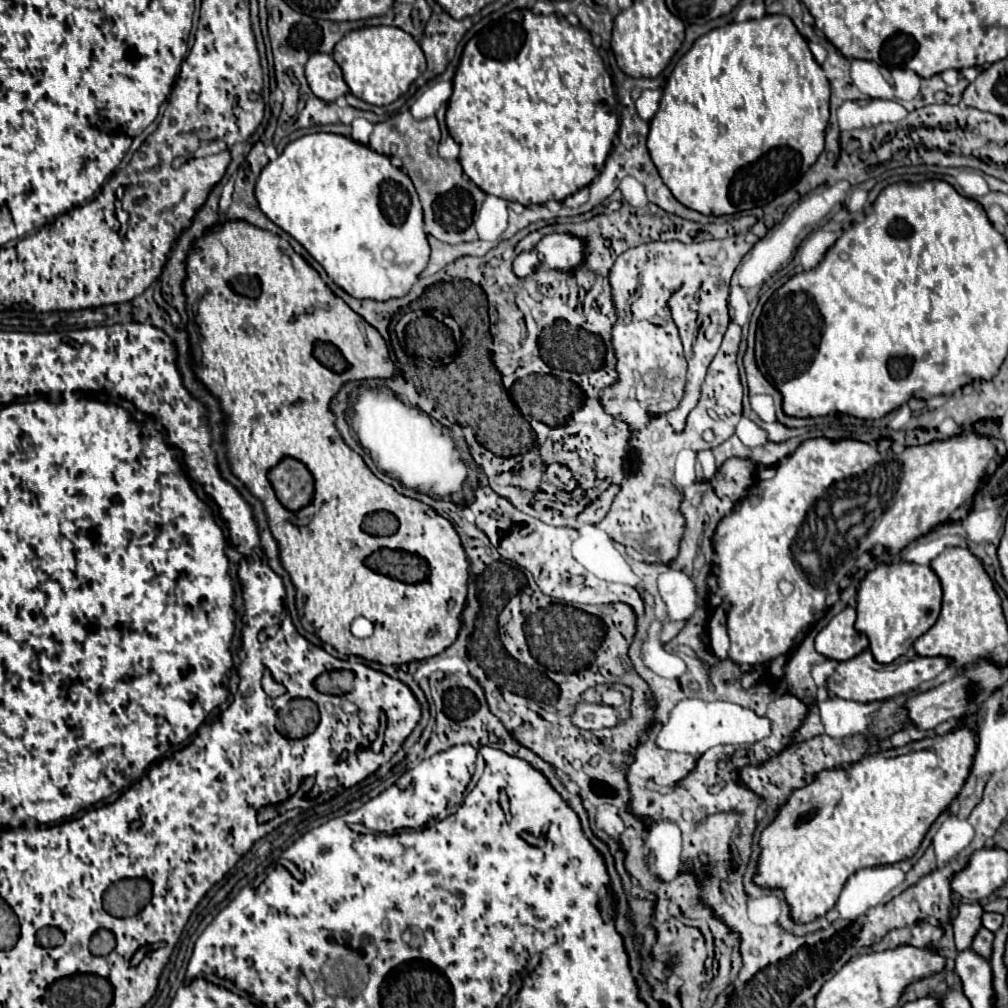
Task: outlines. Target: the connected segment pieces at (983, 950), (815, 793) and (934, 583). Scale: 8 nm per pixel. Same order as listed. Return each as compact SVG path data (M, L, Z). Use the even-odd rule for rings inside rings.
M980 930L982 934L980 934L980 942L978 944L972 944L972 948L974 950L978 950L978 954L982 954L982 958L986 958L986 960L990 960L990 956L992 956L992 940L994 940L994 934L990 932L990 930ZM976 946L980 946L980 948L976 948Z
M964 726L964 728L958 728L954 732L948 732L948 734L942 734L942 736L934 736L934 738L924 738L922 740L922 750L918 752L908 752L908 754L902 754L902 756L896 756L896 754L874 754L874 756L866 756L862 758L858 764L854 764L852 768L834 768L834 770L822 770L820 774L816 774L814 782L796 790L788 804L780 808L780 814L778 818L762 832L760 836L760 846L762 846L762 854L760 854L760 862L758 862L758 874L756 874L756 884L760 886L766 886L766 888L782 888L784 890L784 896L786 896L786 902L790 904L792 908L792 918L796 922L810 922L814 920L816 916L822 916L826 914L838 900L840 896L840 890L844 886L844 882L848 880L848 876L860 868L870 868L870 866L882 866L882 864L894 864L894 862L900 862L900 860L906 860L910 858L924 834L928 832L928 828L932 826L932 822L938 818L938 814L950 806L950 802L960 794L964 782L968 780L970 776L970 768L972 768L972 760L974 760L974 754L976 754L976 736L972 732L970 726Z
M898 562L880 564L876 570L868 572L858 588L858 620L856 630L866 634L870 640L870 650L880 664L890 664L898 656L906 654L914 640L922 636L940 614L942 586L938 576L930 566Z

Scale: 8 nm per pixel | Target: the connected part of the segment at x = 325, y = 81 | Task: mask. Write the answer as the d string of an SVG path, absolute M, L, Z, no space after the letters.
M316 52L310 56L310 60L306 62L306 80L310 90L326 102L334 102L348 92L342 70L330 54Z

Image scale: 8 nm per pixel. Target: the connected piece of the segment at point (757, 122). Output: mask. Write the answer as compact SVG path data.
M768 14L762 20L746 20L736 24L726 24L722 28L710 30L708 34L700 36L694 46L678 60L676 68L672 70L664 90L660 108L650 120L650 134L648 134L648 150L650 156L664 180L664 184L670 188L672 196L684 204L690 210L696 210L706 216L722 216L722 214L736 214L742 210L766 206L776 196L784 194L792 186L798 184L798 180L806 174L806 170L816 162L820 152L824 150L824 134L828 126L828 102L830 102L830 84L822 70L822 66L814 60L808 42L802 38L802 34L796 30L792 20L788 16Z

